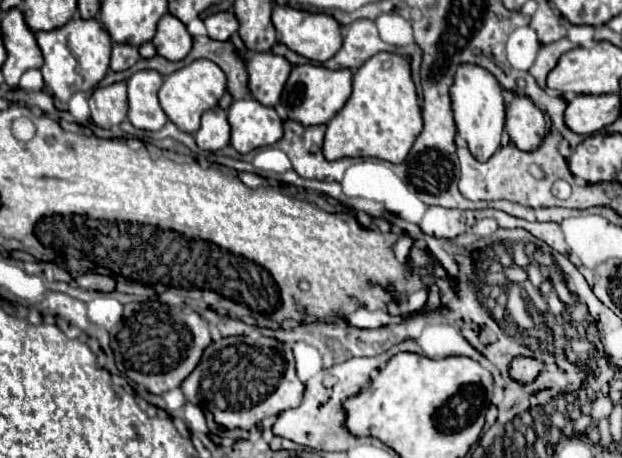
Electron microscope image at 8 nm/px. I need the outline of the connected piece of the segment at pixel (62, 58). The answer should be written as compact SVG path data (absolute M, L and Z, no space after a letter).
M73 17L67 25L55 31L39 31L37 45L43 53L43 79L47 89L53 93L55 99L67 103L71 95L79 91L91 91L99 85L99 81L109 71L109 55L111 55L111 39L107 31L95 19L81 19Z

